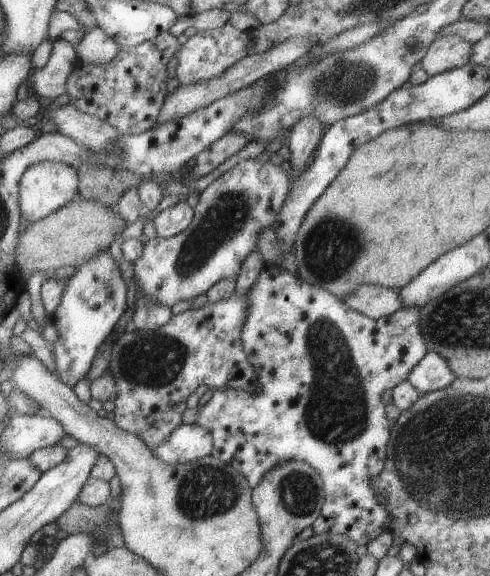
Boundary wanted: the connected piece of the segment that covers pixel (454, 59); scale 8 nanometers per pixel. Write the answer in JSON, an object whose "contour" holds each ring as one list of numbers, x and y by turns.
{"contour":[[459,35,439,36,427,47,425,56,420,60,421,68,427,76,433,76,452,68,469,63,471,43]]}

